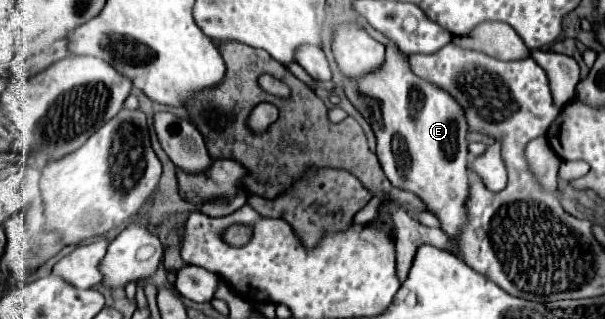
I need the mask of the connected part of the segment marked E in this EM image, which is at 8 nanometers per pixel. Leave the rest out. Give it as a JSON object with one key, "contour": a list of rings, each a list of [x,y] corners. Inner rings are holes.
{"contour":[[[388,42],[386,60],[378,72],[360,78],[358,82],[354,82],[354,86],[346,86],[346,96],[370,122],[378,140],[376,154],[380,166],[392,186],[400,186],[418,194],[426,202],[428,210],[438,216],[438,220],[442,222],[442,230],[456,240],[466,220],[464,204],[468,198],[468,122],[462,106],[458,106],[458,102],[454,102],[454,98],[450,98],[450,94],[446,94],[446,90],[442,90],[440,86],[432,86],[416,76],[410,70],[408,56],[398,50],[394,42]]]}

